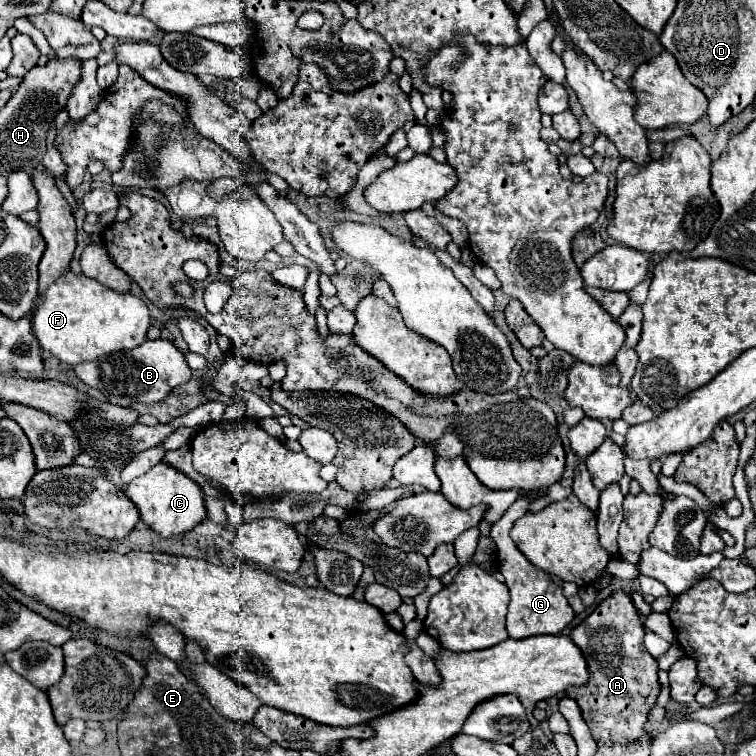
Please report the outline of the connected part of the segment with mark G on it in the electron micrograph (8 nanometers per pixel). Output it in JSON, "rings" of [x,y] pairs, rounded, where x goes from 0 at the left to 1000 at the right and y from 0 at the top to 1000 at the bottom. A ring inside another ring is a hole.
{"rings":[[[693,652],[690,657],[685,657],[685,663],[664,681],[664,687],[659,687],[651,694],[648,710],[656,716],[659,721],[659,755],[667,761],[669,766],[669,776],[675,779],[675,803],[672,803],[672,813],[669,813],[669,832],[672,832],[672,843],[675,845],[696,845],[696,843],[706,843],[706,840],[738,840],[743,837],[751,824],[759,819],[759,808],[754,803],[754,798],[749,795],[743,776],[738,776],[725,758],[720,758],[717,753],[706,750],[680,721],[680,716],[675,713],[675,700],[680,694],[683,687],[688,687],[701,663],[696,660],[698,652]]]}

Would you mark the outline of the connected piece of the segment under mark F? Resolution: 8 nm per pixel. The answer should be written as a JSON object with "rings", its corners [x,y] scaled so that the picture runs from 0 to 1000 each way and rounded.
{"rings":[[[98,361],[77,366],[61,382],[58,398],[40,422],[53,459],[93,483],[127,478],[135,470],[161,462],[177,462],[193,451],[198,433],[198,414],[188,396],[172,388],[151,388],[119,366]]]}

